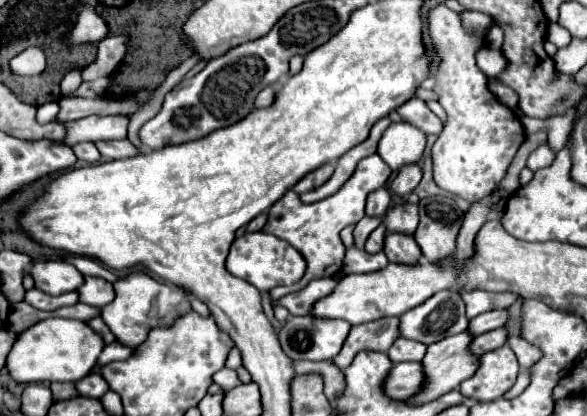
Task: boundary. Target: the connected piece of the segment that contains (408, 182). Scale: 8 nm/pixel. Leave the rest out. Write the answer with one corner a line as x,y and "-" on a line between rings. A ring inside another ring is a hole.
406,164
406,170
400,170
392,180
392,192
398,196
410,194
422,178
422,170
418,164

